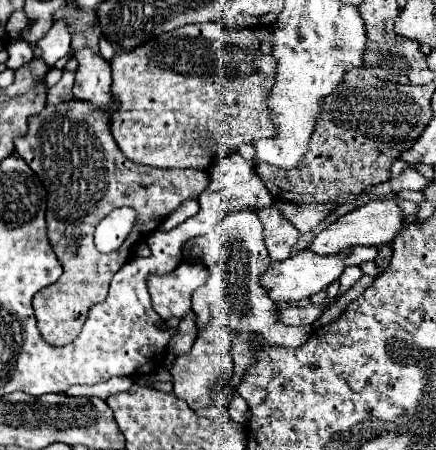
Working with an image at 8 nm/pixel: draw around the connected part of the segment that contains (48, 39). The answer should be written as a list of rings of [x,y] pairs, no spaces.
[[[54,22],[50,32],[36,44],[42,52],[42,58],[48,66],[54,66],[56,60],[64,58],[70,50],[70,30],[62,26],[62,22]]]

